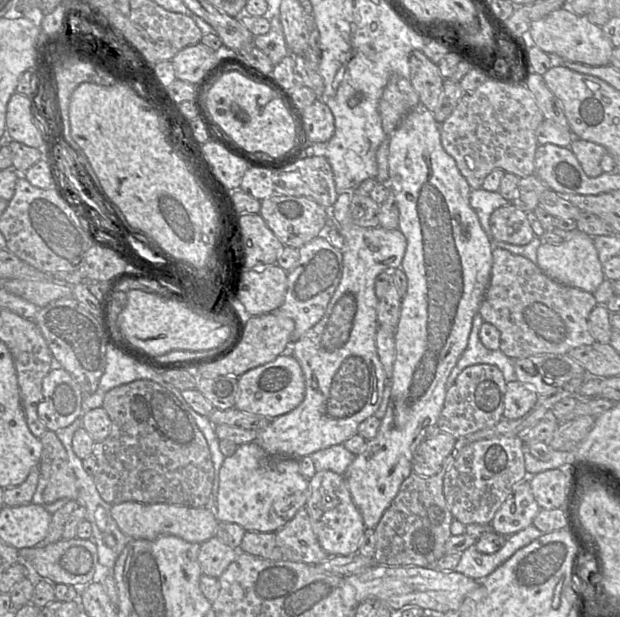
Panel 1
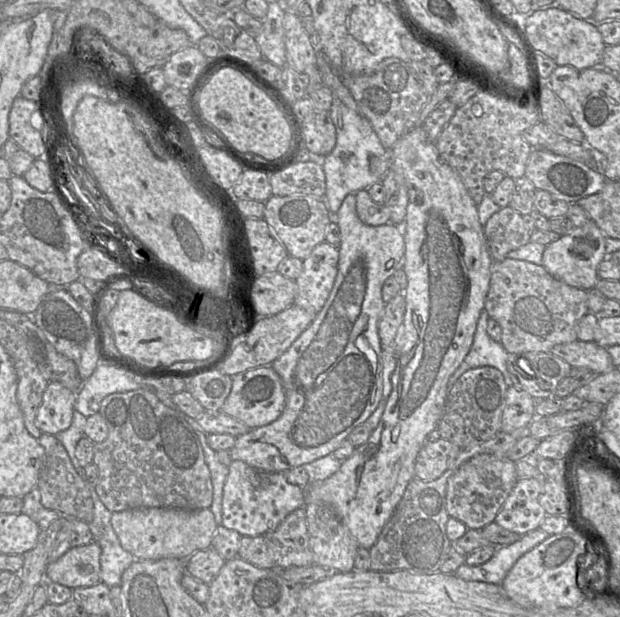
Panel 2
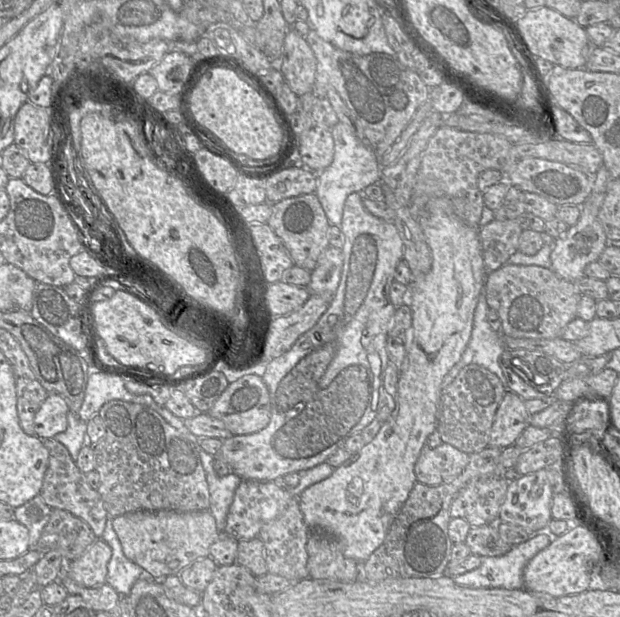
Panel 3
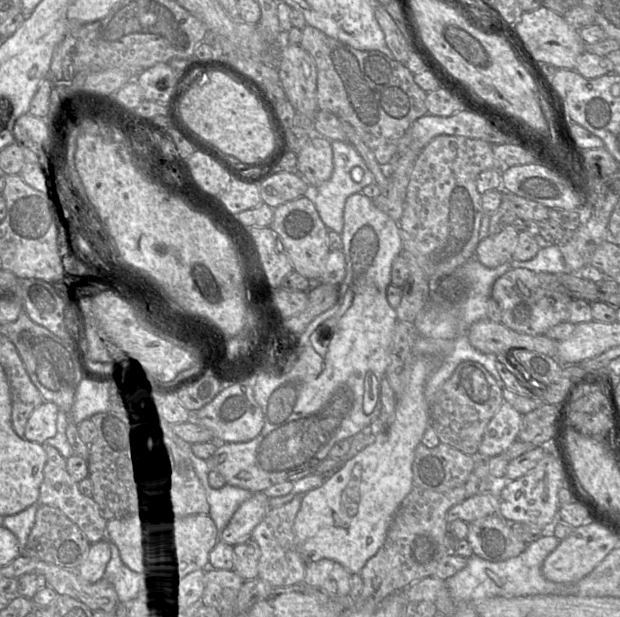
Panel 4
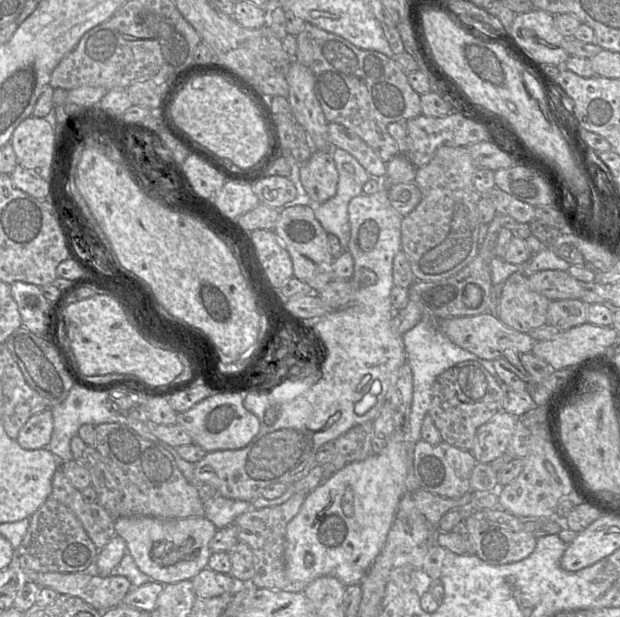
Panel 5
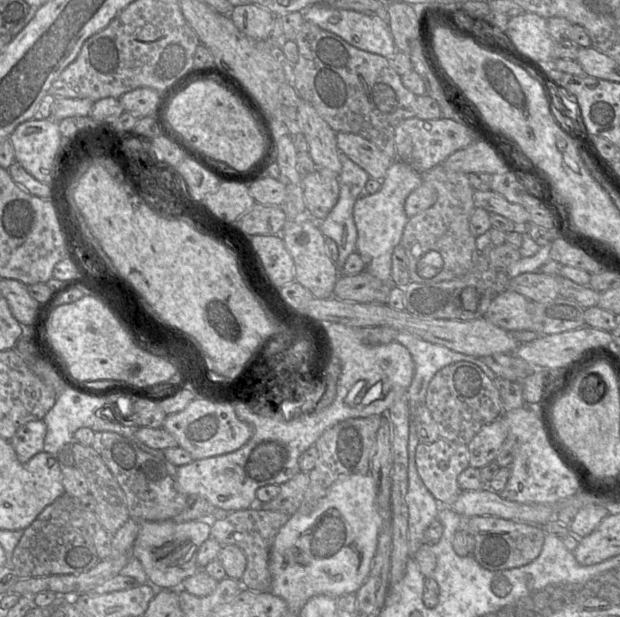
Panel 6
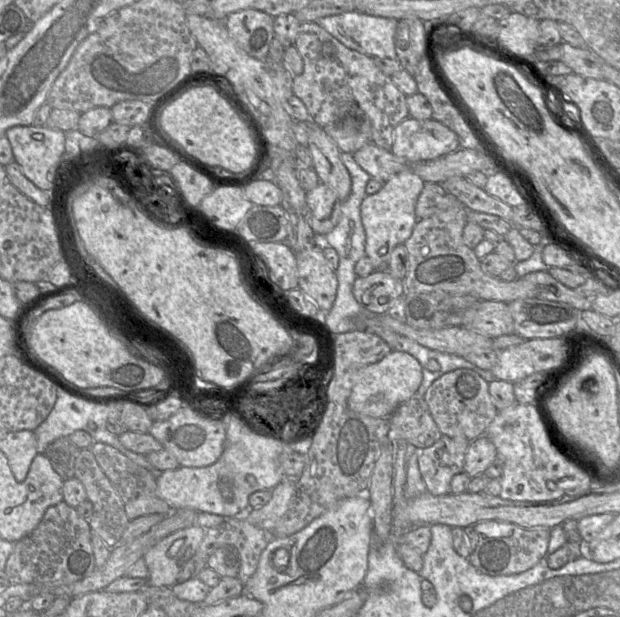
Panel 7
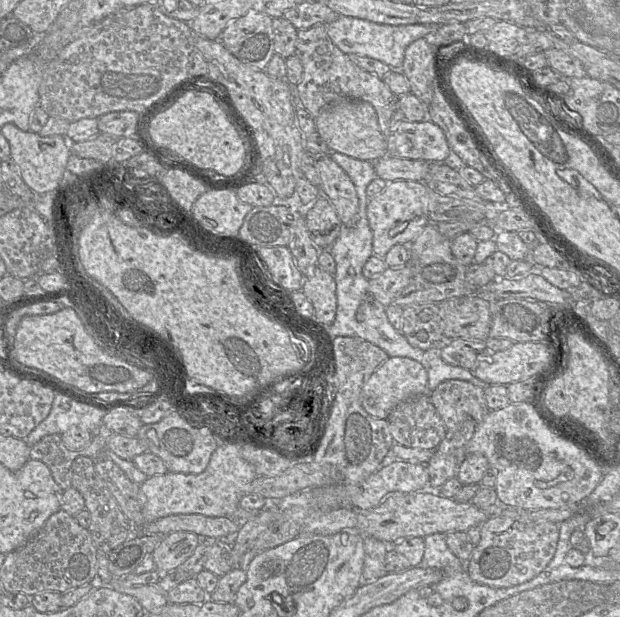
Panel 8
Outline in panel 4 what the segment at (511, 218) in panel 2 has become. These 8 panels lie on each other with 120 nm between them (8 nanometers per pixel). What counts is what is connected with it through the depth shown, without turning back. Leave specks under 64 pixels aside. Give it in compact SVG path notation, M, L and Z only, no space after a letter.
M507 225L500 233L488 235L479 241L475 258L487 268L496 268L510 262L517 238L516 229L512 225Z

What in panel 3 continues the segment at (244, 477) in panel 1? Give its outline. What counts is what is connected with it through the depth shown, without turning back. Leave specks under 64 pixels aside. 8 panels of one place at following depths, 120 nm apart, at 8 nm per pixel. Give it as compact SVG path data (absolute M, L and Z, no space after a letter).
M242 480L235 490L233 501L227 514L226 525L222 532L235 538L237 541L256 538L264 525L273 521L284 512L292 498L298 497L291 496L288 490L277 485L275 481Z

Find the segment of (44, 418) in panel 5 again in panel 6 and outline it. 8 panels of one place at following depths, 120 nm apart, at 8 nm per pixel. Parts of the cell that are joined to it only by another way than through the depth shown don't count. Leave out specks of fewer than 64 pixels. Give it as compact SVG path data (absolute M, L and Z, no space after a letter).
M43 420L29 421L20 426L9 440L18 460L29 461L34 455L43 451L46 425Z

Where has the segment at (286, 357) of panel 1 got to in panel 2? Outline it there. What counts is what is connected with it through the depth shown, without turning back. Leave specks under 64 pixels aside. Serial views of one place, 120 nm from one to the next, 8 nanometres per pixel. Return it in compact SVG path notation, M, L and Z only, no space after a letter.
M261 366L238 373L232 378L232 388L220 408L225 414L246 424L250 429L275 421L285 408L285 392L279 375L272 366Z

